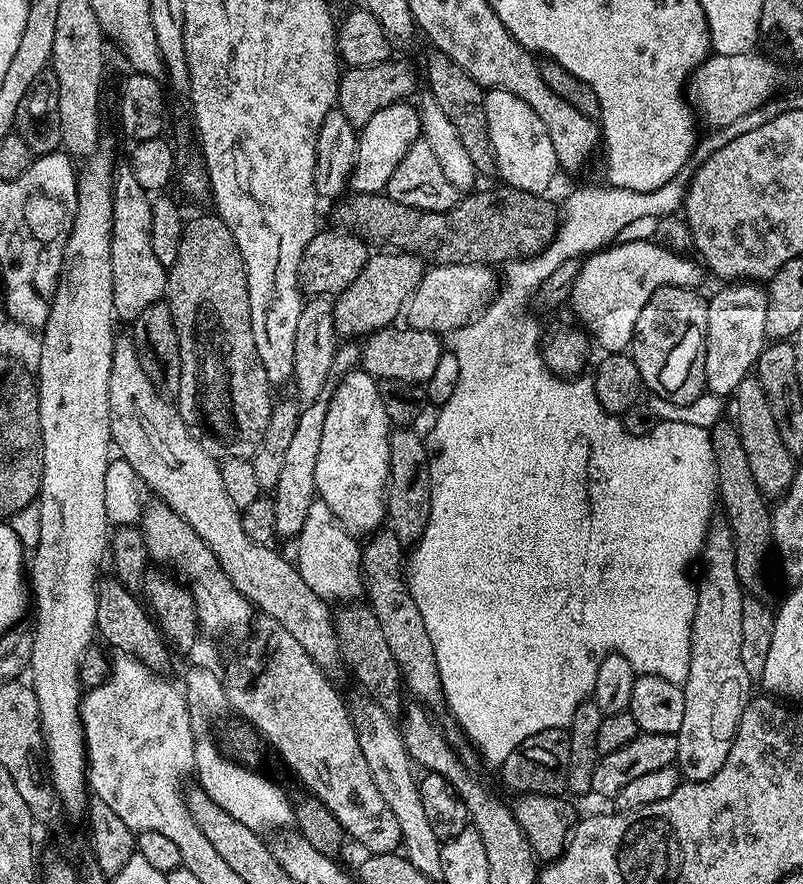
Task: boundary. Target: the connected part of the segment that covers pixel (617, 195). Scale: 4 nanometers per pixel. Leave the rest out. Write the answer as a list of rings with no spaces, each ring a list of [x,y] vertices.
[[[678,175],[658,190],[636,191],[625,188],[613,188],[606,184],[588,186],[572,191],[562,206],[562,218],[557,225],[556,234],[568,234],[574,240],[568,257],[575,258],[601,251],[613,243],[630,226],[635,219],[661,216],[677,213],[687,196],[688,180],[685,175]]]

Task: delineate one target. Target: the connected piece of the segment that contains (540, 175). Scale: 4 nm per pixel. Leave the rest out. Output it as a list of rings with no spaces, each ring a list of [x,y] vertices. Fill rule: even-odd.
[[[489,88],[484,94],[486,122],[490,134],[490,146],[496,155],[496,171],[499,179],[509,188],[537,194],[547,193],[556,172],[561,171],[554,142],[542,126],[542,118],[518,94],[510,94],[501,88]]]

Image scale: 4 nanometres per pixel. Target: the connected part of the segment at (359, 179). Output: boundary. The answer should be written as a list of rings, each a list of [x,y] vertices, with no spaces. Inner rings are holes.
[[[401,102],[386,106],[386,110],[378,110],[370,122],[359,129],[356,142],[356,163],[352,165],[350,188],[356,194],[380,194],[390,182],[390,174],[394,174],[394,166],[402,162],[406,150],[415,140],[421,139],[420,113],[411,103]]]

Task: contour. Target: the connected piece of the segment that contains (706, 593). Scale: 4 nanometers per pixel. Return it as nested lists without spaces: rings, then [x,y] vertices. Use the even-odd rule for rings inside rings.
[[[727,523],[711,525],[704,541],[702,564],[703,560],[704,584],[702,580],[698,588],[698,606],[692,623],[690,674],[682,685],[686,714],[682,714],[682,726],[675,733],[678,742],[675,763],[688,782],[708,780],[722,770],[746,706],[754,698],[754,676],[746,670],[746,662],[742,658],[742,606],[746,588],[736,573],[736,544]]]

